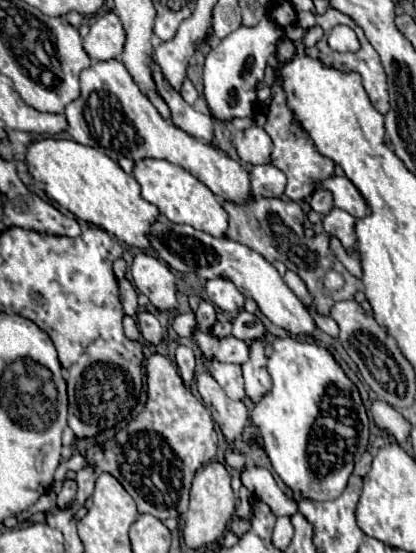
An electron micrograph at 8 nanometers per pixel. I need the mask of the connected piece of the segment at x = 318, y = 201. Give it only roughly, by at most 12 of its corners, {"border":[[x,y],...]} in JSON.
{"border":[[315,189],[311,207],[325,215],[333,209],[331,193]]}

